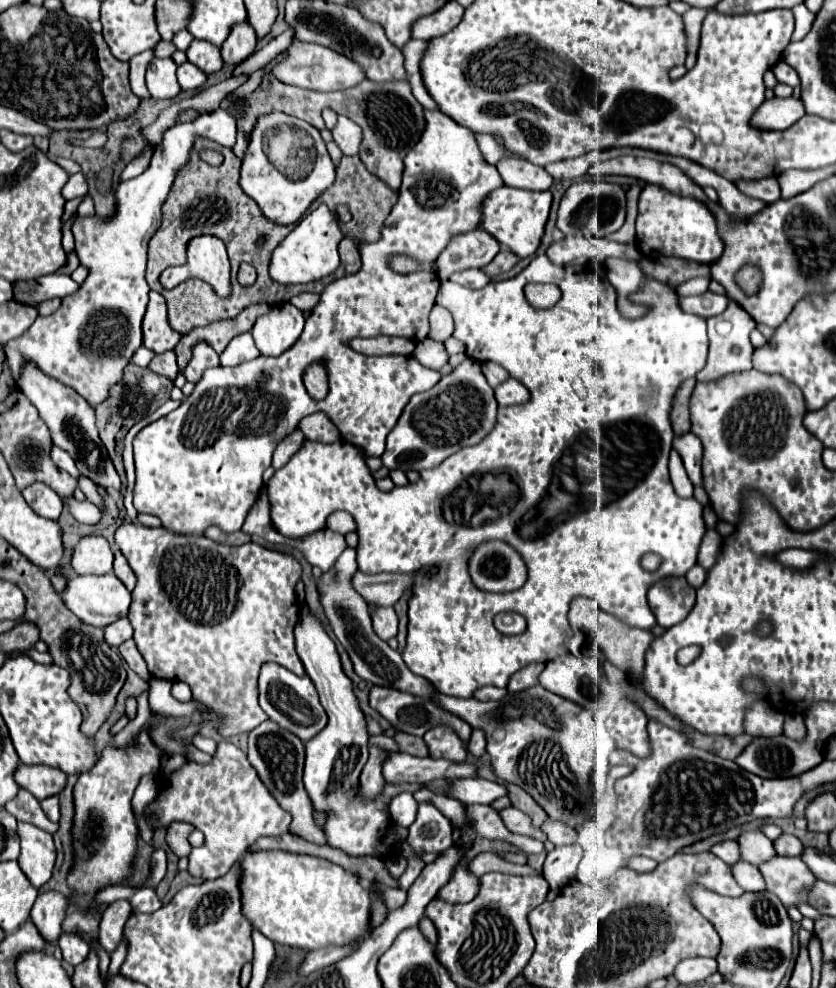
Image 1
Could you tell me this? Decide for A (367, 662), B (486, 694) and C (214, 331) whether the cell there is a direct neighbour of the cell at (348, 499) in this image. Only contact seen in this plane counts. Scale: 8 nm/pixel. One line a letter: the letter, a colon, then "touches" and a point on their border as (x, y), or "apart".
A: touches (416, 674)
B: touches (487, 685)
C: apart

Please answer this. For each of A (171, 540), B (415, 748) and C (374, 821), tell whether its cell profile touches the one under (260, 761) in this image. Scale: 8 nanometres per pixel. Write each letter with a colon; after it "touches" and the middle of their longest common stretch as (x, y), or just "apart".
A: touches (257, 726)
B: apart
C: touches (302, 779)

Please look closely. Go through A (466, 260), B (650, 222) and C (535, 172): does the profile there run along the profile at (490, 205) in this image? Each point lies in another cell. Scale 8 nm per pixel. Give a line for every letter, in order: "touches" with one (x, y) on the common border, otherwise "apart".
A: touches (491, 235)
B: apart
C: touches (525, 188)

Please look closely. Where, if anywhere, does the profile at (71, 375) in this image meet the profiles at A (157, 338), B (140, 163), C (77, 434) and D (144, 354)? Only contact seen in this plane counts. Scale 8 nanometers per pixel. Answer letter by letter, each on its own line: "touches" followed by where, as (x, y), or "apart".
A: touches (143, 317)
B: touches (143, 171)
C: touches (56, 381)
D: touches (134, 352)

